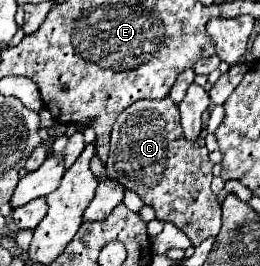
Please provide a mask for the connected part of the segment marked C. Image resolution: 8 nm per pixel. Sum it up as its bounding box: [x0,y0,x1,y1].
[105,97,221,247]

